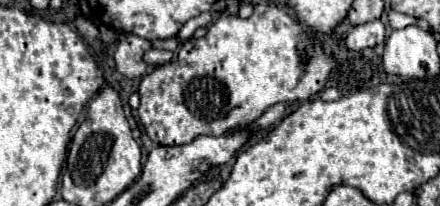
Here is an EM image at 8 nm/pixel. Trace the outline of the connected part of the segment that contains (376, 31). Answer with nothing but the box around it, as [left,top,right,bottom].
[346,20,384,50]

